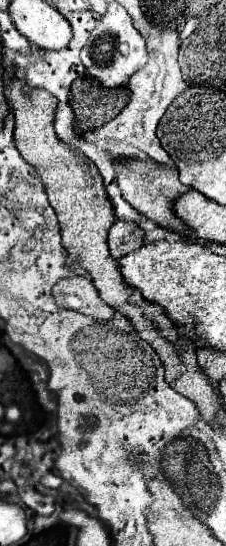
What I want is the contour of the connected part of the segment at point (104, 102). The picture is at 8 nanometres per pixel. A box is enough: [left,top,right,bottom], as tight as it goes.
[71,78,127,134]

